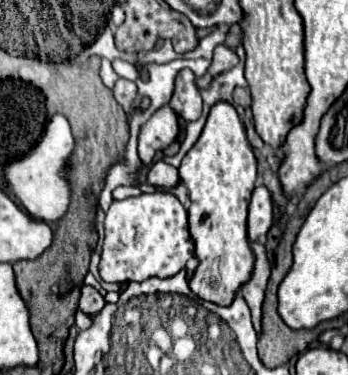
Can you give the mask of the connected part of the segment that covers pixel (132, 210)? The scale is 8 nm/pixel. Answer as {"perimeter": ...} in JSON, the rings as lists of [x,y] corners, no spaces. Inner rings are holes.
{"perimeter":[[[156,191],[150,195],[130,197],[126,201],[114,201],[106,213],[106,237],[100,259],[100,277],[110,283],[146,281],[150,277],[172,277],[186,267],[186,261],[194,255],[194,239],[188,229],[188,213],[182,203],[168,191]]]}

